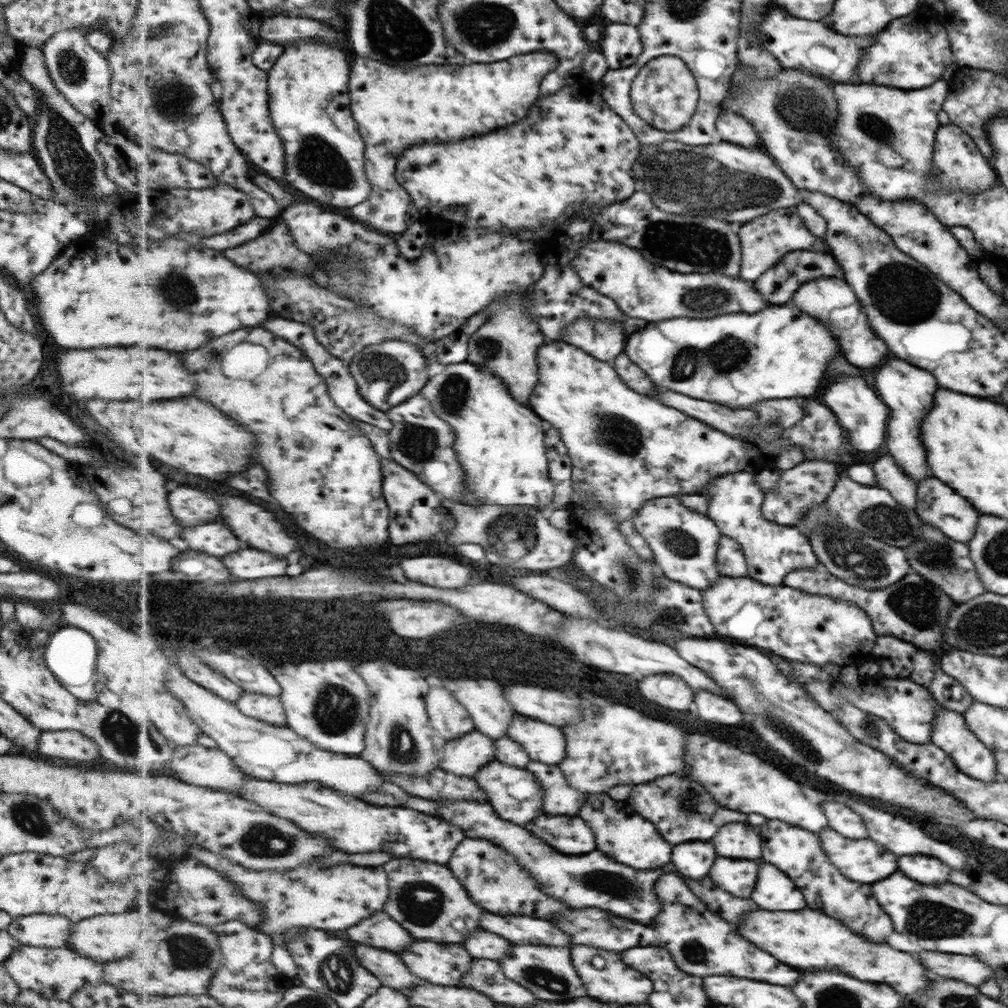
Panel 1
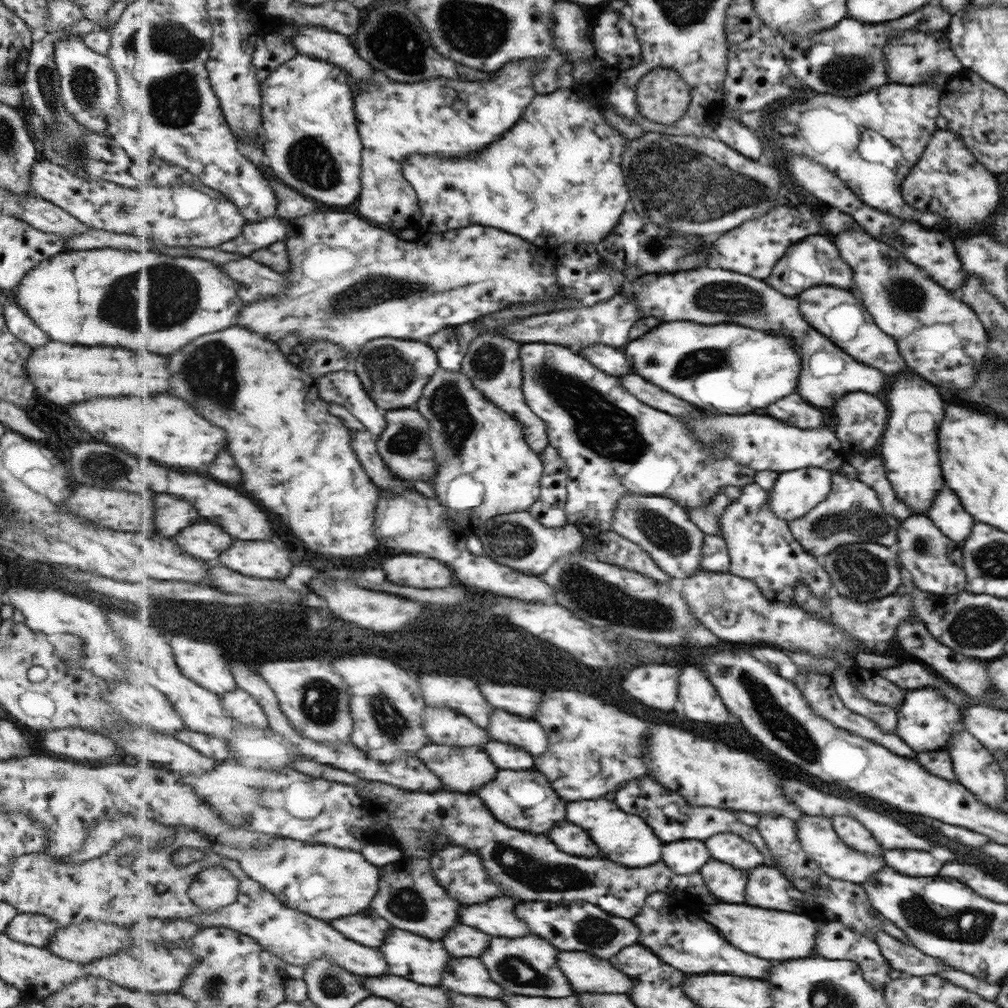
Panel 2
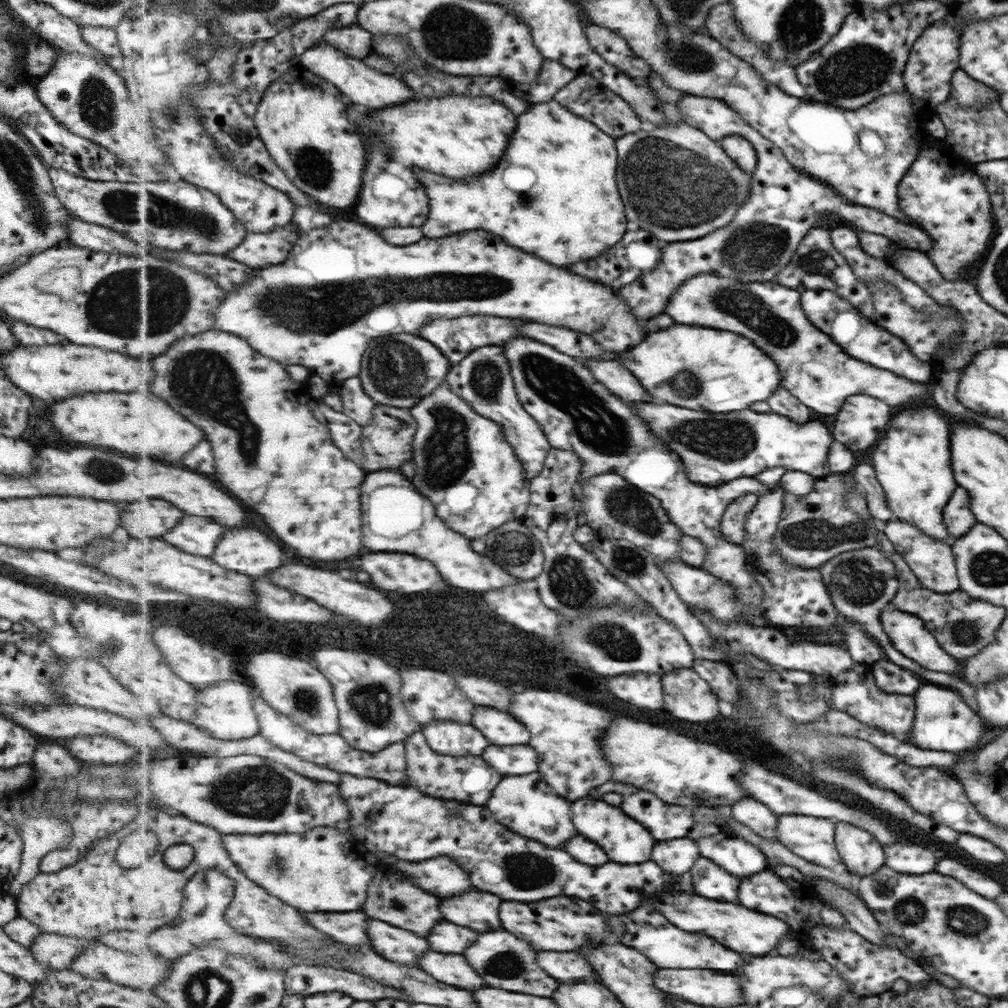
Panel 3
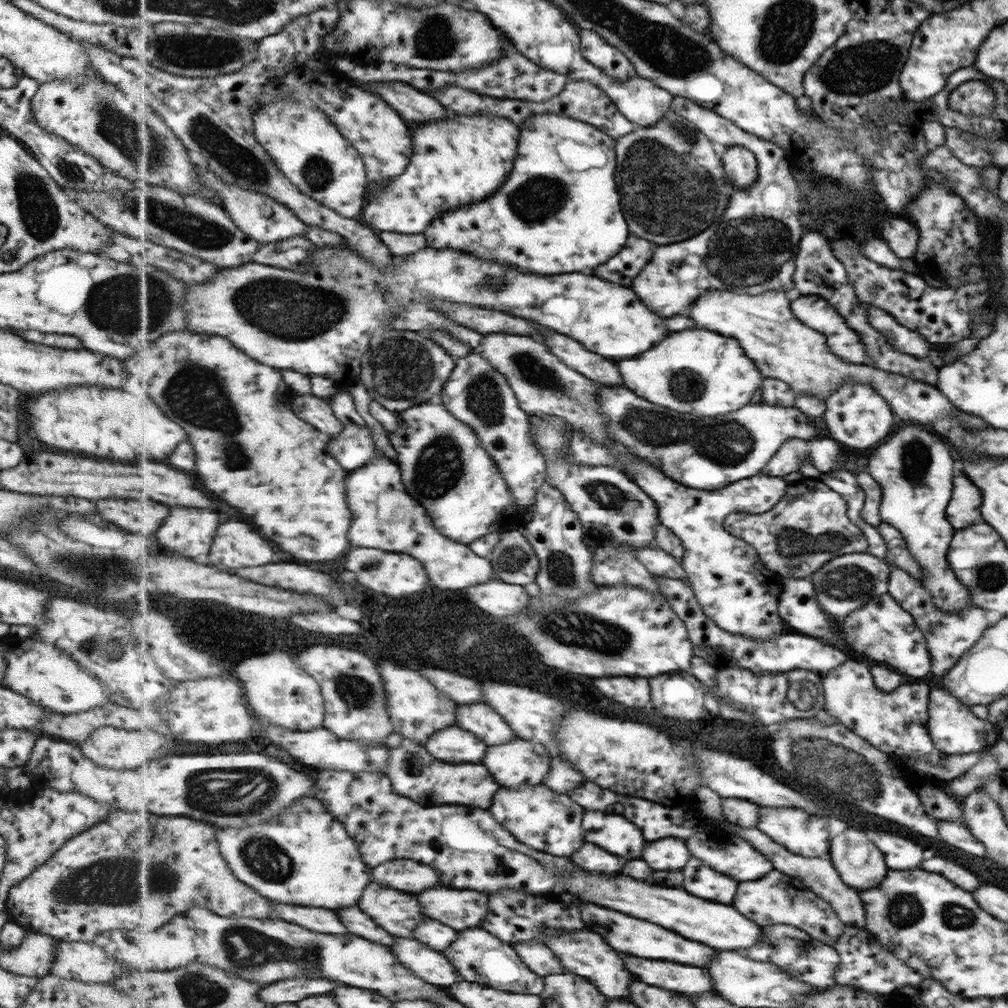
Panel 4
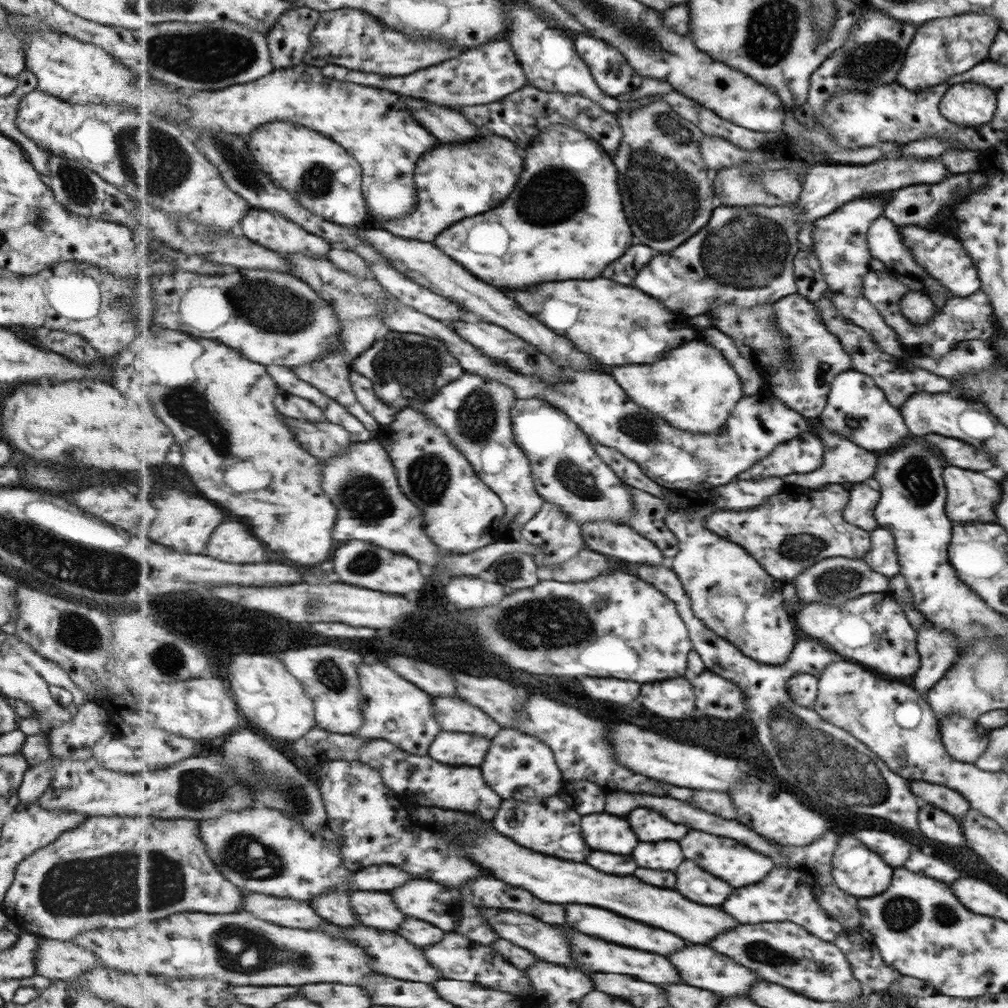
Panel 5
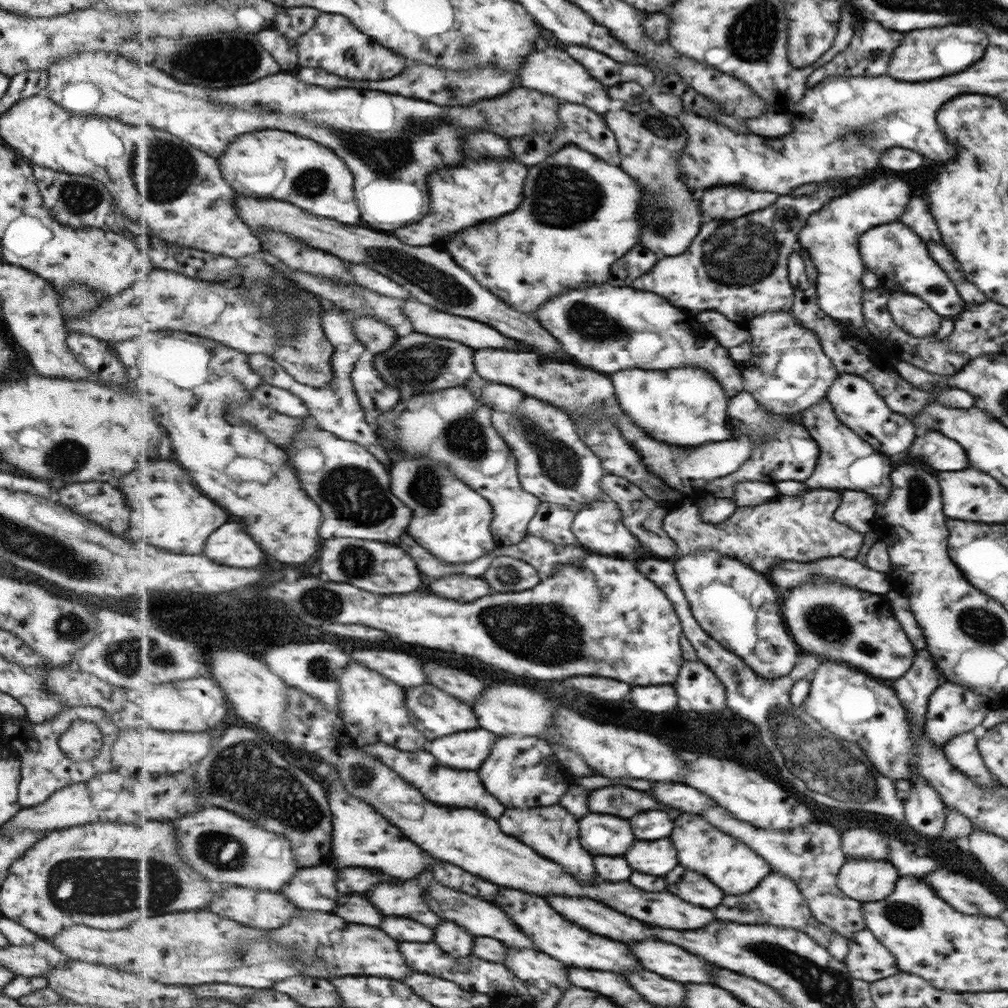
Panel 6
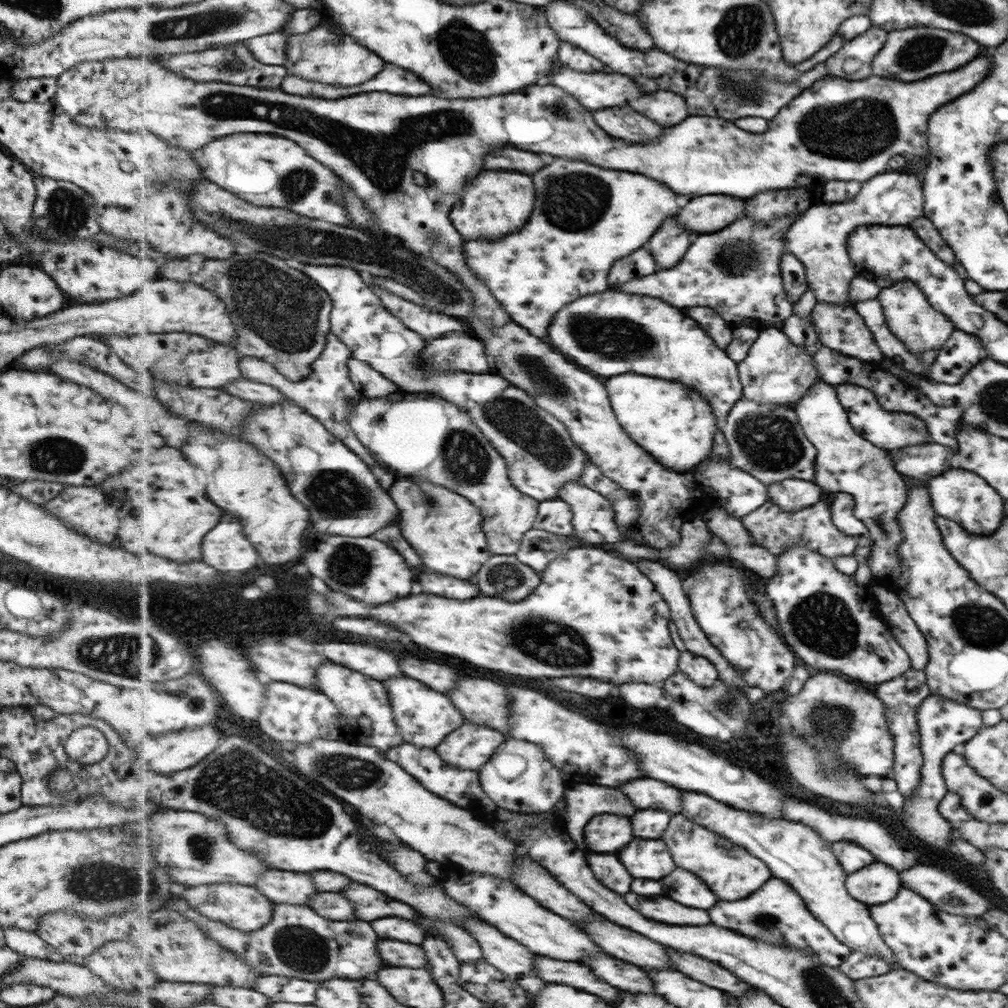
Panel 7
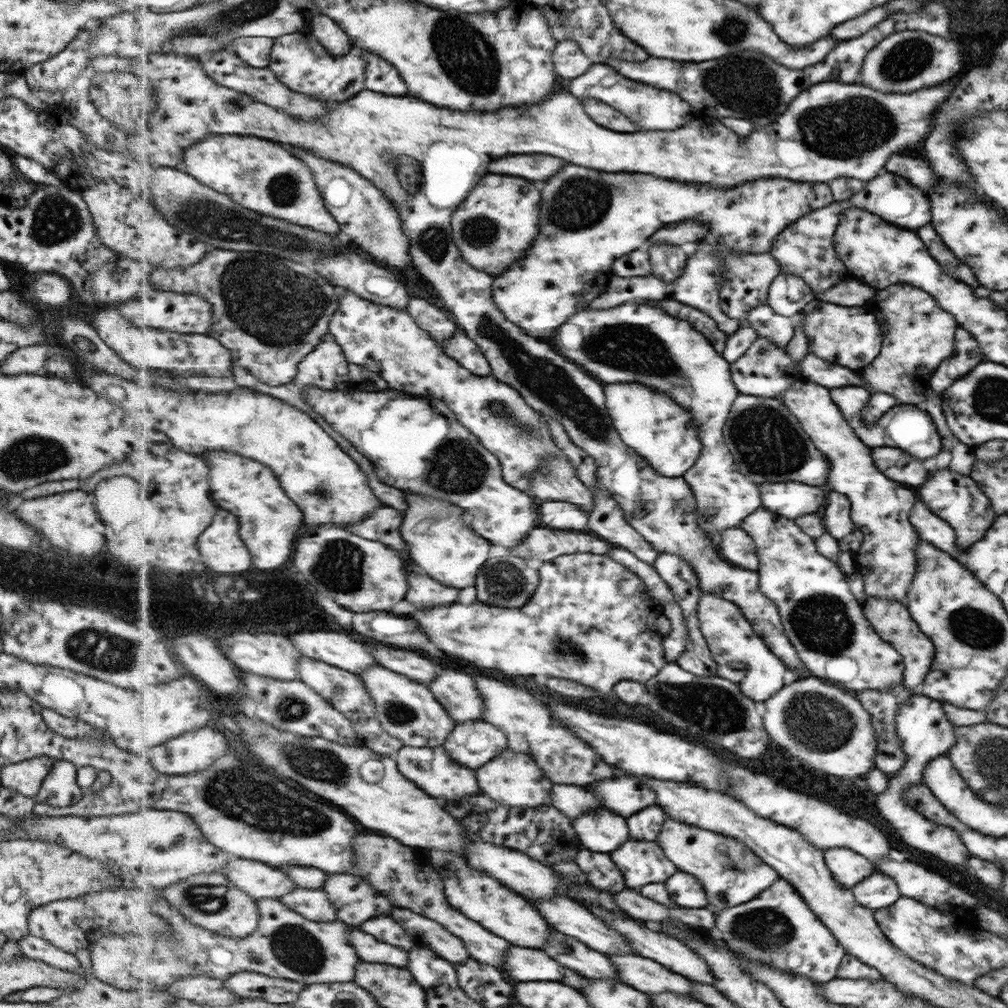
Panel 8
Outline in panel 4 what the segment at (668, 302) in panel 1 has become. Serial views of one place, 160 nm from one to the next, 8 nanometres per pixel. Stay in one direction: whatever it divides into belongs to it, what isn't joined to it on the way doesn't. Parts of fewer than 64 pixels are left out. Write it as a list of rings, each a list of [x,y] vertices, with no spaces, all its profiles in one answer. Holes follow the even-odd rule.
[[[712,290],[707,296],[701,296],[697,304],[691,305],[688,315],[701,328],[711,328],[713,332],[737,339],[765,377],[785,381],[793,390],[819,397],[823,402],[843,383],[863,383],[885,399],[894,415],[901,418],[901,424],[927,426],[936,419],[954,417],[971,422],[977,426],[977,430],[987,426],[977,416],[969,416],[955,409],[949,398],[934,385],[909,380],[900,374],[889,374],[866,364],[849,364],[831,354],[826,345],[826,336],[803,324],[794,313],[792,302],[796,295],[787,290],[768,290],[763,294]]]

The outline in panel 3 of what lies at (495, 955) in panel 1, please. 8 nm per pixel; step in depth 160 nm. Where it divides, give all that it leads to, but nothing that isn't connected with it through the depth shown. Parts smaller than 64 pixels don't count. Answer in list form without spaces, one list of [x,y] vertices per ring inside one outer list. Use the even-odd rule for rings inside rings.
[[[443,920],[431,931],[426,939],[431,949],[443,954],[464,954],[465,950],[478,939],[480,932],[450,921]]]

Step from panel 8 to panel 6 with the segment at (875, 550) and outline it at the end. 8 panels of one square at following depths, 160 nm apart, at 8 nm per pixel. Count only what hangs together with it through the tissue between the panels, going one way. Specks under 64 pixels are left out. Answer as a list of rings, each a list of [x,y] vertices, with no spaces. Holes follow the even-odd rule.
[[[823,398],[814,407],[807,408],[800,416],[800,423],[818,443],[820,453],[817,466],[809,480],[804,485],[809,489],[827,489],[833,491],[858,490],[868,494],[877,508],[884,506],[888,496],[891,495],[892,484],[889,478],[896,459],[883,456],[867,441],[861,440],[852,430],[849,430],[831,410],[831,403]]]

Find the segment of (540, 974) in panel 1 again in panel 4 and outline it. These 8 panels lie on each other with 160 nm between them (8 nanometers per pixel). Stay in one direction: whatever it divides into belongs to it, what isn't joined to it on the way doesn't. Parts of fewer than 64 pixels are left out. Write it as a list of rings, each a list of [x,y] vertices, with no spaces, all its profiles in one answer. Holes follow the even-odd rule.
[[[480,926],[460,931],[455,944],[451,944],[451,948],[447,948],[447,952],[443,954],[451,960],[465,981],[519,994],[538,995],[545,990],[543,976],[533,972],[522,961],[513,943],[505,944],[498,936],[491,934],[488,930],[483,930]]]

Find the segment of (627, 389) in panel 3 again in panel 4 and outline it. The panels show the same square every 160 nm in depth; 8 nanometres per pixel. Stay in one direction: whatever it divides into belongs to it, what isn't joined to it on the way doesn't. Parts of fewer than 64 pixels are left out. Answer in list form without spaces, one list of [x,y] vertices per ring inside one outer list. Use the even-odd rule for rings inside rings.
[[[535,325],[542,332],[544,343],[551,348],[550,351],[569,368],[574,368],[601,385],[625,385],[617,362],[587,350],[584,344],[570,336],[543,325]]]

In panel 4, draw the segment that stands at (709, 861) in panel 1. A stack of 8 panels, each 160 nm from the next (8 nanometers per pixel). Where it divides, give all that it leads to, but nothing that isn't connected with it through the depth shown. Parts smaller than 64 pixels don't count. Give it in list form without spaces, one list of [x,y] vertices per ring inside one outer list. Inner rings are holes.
[[[679,838],[657,840],[655,844],[647,842],[643,860],[651,864],[653,870],[683,870],[691,858],[687,844]]]

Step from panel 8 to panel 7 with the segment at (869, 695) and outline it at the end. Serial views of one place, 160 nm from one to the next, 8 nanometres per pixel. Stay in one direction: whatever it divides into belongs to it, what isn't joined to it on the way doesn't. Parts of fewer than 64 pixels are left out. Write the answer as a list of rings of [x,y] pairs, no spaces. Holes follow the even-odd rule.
[[[911,668],[904,675],[877,685],[875,692],[877,692],[878,699],[882,700],[883,708],[885,708],[885,719],[888,723],[890,735],[894,739],[894,766],[890,768],[890,773],[887,776],[895,781],[896,790],[902,794],[905,800],[914,793],[920,783],[922,757],[914,710],[930,694],[926,674],[923,673],[923,670],[913,670]]]

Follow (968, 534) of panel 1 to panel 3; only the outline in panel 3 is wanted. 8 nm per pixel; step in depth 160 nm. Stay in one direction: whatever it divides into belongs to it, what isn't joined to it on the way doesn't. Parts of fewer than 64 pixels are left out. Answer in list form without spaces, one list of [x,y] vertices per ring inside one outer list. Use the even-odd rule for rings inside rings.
[[[959,488],[959,492],[953,492],[953,494],[946,504],[947,508],[943,508],[943,512],[947,512],[947,516],[943,516],[943,522],[951,538],[956,539],[963,536],[976,523],[976,520],[973,520],[973,513],[969,512],[967,492]]]

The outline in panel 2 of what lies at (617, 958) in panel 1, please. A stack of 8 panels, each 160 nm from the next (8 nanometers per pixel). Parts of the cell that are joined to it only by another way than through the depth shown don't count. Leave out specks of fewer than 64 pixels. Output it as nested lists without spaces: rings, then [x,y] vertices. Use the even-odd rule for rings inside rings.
[[[561,951],[558,965],[577,993],[628,994],[635,986],[635,982],[638,982],[628,974],[617,970],[610,959],[601,958],[590,952]]]

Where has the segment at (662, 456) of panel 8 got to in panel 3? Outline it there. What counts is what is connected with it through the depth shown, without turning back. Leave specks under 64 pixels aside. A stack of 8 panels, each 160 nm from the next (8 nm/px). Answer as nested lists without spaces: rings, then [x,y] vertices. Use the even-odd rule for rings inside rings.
[[[677,324],[669,330],[649,333],[634,350],[621,352],[617,358],[622,365],[631,369],[655,401],[697,411],[728,414],[747,410],[753,402],[767,402],[782,386],[778,364],[752,340],[727,330]]]

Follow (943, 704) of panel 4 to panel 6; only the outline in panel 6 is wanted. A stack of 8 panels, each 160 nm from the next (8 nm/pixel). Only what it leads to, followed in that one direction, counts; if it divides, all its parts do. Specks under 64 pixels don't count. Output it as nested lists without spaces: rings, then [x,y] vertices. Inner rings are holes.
[[[970,730],[948,740],[942,751],[951,766],[954,766],[961,774],[974,780],[981,788],[990,788],[996,784],[996,780],[983,765],[976,749],[976,740]]]

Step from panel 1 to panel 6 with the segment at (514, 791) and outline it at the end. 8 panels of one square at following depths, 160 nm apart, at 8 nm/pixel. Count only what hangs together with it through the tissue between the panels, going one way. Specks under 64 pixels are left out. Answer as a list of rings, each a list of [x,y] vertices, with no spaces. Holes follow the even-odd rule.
[[[559,804],[547,807],[509,808],[499,818],[499,824],[503,824],[505,832],[511,832],[511,836],[519,836],[519,839],[534,848],[541,856],[565,866],[565,870],[571,872],[579,882],[593,884],[595,862],[593,856],[579,842],[579,820]]]

